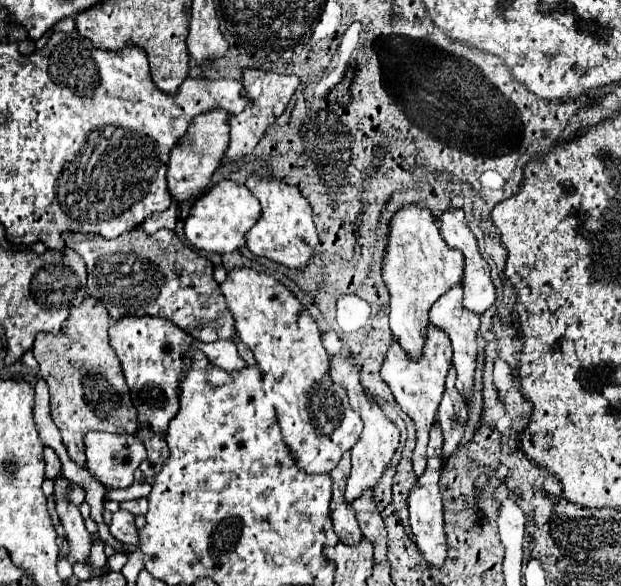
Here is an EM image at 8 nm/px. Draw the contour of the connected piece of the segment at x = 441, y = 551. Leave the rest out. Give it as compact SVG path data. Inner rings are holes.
M437 423L431 427L429 435L429 445L427 445L427 469L425 473L415 481L411 491L407 493L407 507L409 507L409 521L411 521L411 531L415 535L415 543L427 563L441 567L445 557L447 557L447 541L445 541L445 531L443 531L443 501L441 501L441 491L439 491L439 473L443 467L443 455L441 455L441 431Z

